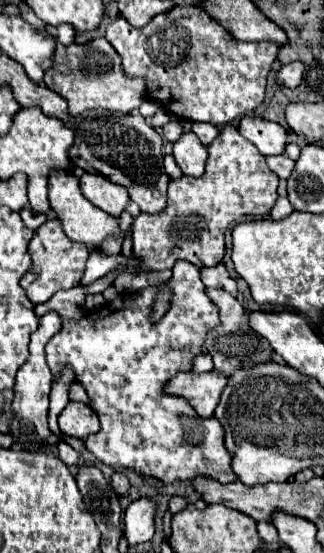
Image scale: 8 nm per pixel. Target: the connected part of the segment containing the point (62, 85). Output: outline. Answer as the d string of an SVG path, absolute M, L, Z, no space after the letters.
M96 39L88 45L58 45L52 71L44 75L44 83L48 89L66 99L70 115L80 115L86 109L130 113L146 101L144 83L140 83L140 79L124 79L124 73L120 71L120 57L106 39Z

